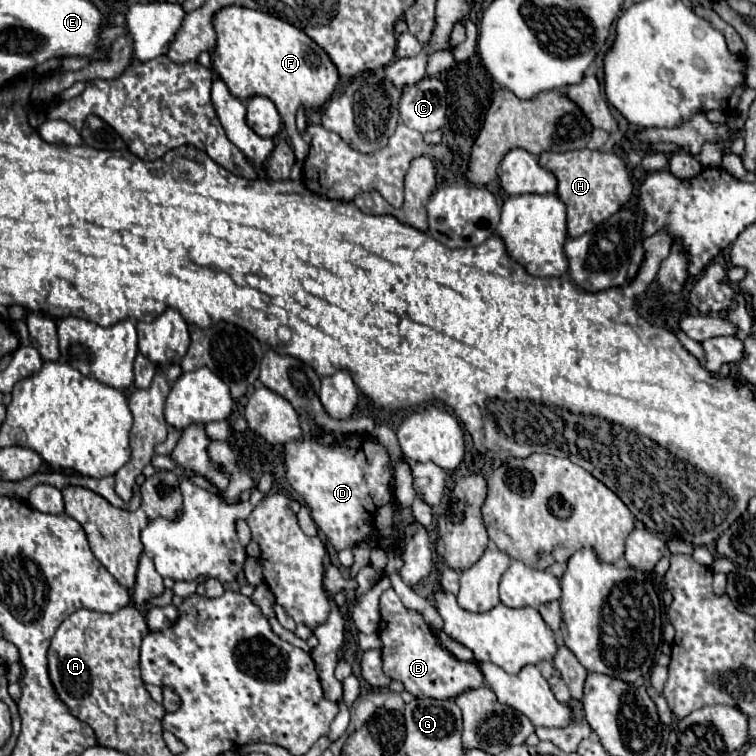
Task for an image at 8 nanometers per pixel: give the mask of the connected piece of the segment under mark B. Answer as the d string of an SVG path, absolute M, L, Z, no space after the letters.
M390 587L380 597L380 639L384 643L382 647L382 659L384 659L384 673L390 679L400 681L406 691L410 691L418 699L454 699L462 691L478 689L484 685L484 677L476 663L462 663L454 659L446 649L442 649L432 633L432 629L424 623L422 615L416 611L410 611L402 605L400 597Z

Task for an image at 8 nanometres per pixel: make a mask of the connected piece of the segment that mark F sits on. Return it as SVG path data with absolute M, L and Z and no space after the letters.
M230 5L220 9L214 15L214 31L216 31L216 47L214 47L214 57L212 57L212 69L214 73L226 83L228 91L238 97L238 99L248 99L252 95L264 95L268 99L274 101L282 123L286 127L292 151L296 155L298 161L306 159L306 143L302 141L300 133L296 131L296 109L300 105L306 105L308 109L312 107L320 107L328 101L328 97L332 95L334 87L340 81L340 75L336 71L336 67L330 63L330 59L326 59L326 53L310 39L306 37L302 31L298 31L294 25L266 15L262 11L254 11L254 9L246 9L246 7L238 7L238 5Z

